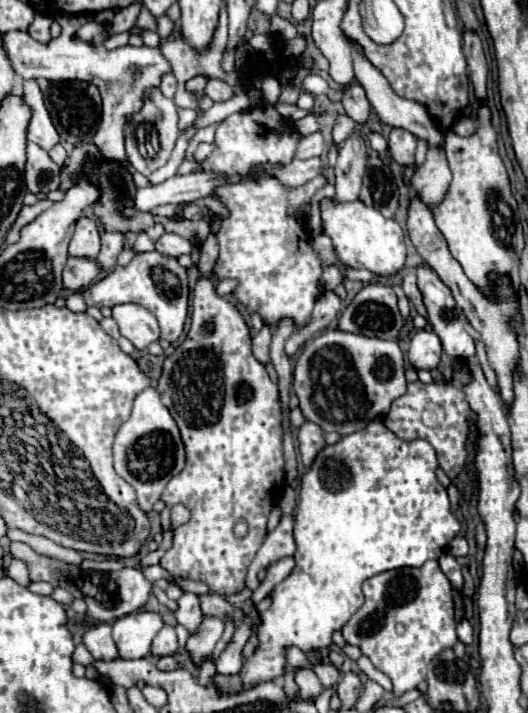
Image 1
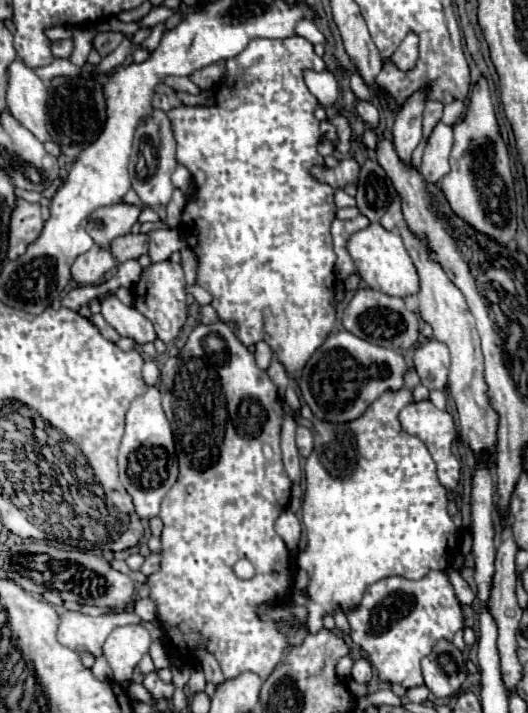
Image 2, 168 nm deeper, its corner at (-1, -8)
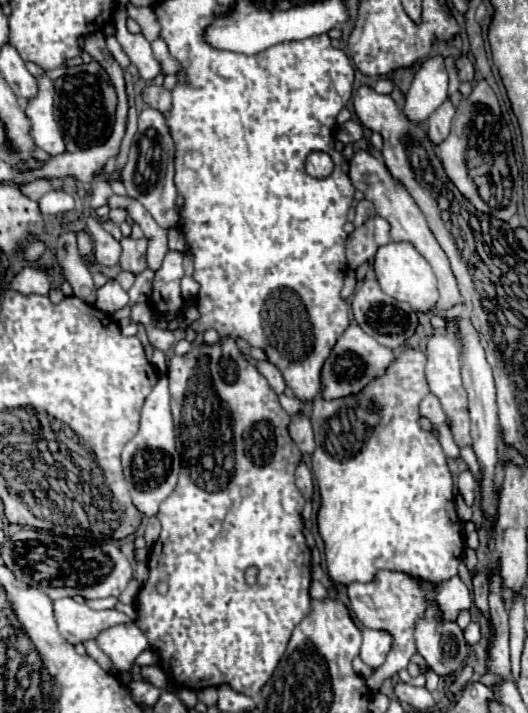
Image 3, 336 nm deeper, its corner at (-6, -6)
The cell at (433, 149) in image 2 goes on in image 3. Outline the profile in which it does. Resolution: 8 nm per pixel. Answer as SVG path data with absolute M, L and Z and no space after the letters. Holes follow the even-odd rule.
M446 99L426 121L426 129L430 133L430 139L434 143L442 143L446 139L446 133L450 133L450 125L452 125L452 117L454 117L454 105L450 99Z

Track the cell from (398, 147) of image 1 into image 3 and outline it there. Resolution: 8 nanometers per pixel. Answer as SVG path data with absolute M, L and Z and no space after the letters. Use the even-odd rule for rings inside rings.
M434 55L422 61L414 75L414 81L406 95L406 115L410 121L426 121L438 105L448 97L448 73L444 67L444 57Z

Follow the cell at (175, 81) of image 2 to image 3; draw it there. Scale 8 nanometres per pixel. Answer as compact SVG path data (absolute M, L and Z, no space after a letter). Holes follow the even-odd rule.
M126 7L117 10L114 15L114 25L116 28L116 39L120 41L124 53L128 55L128 59L138 67L140 75L150 81L156 75L160 75L160 64L153 57L150 43L146 41L146 37L142 33L130 33L126 29Z

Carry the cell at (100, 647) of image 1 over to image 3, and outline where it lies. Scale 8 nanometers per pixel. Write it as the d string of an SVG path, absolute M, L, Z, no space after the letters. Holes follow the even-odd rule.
M72 597L54 601L54 617L58 623L58 631L72 645L84 643L86 639L96 639L98 633L102 629L108 629L110 625L130 621L130 617L122 611L94 611L88 605L76 603Z

